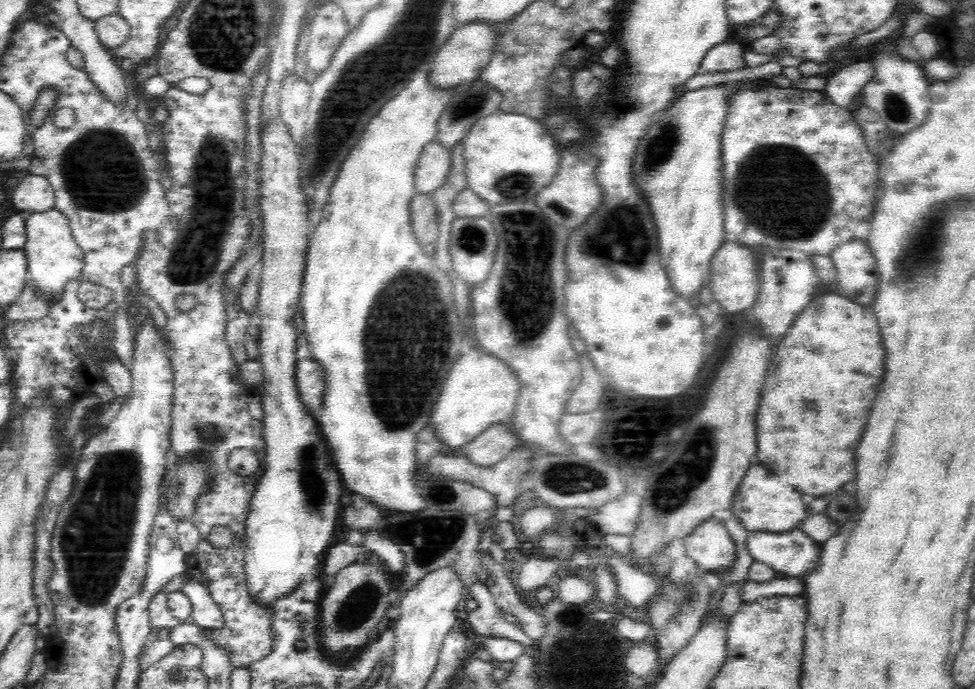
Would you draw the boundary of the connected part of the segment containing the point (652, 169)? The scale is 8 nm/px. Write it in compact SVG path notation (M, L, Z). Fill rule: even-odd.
M778 76L758 82L736 82L700 88L676 98L672 108L656 112L634 154L634 178L650 200L660 242L660 262L672 282L672 292L690 300L710 282L712 256L726 242L724 230L724 162L722 134L732 96L768 86L792 88L792 80Z

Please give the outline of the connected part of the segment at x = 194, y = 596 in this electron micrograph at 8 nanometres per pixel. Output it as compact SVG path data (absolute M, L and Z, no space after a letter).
M188 578L182 586L182 592L192 602L190 622L198 624L202 630L220 630L224 626L224 614L218 604L212 600L206 586L202 586L196 578Z

